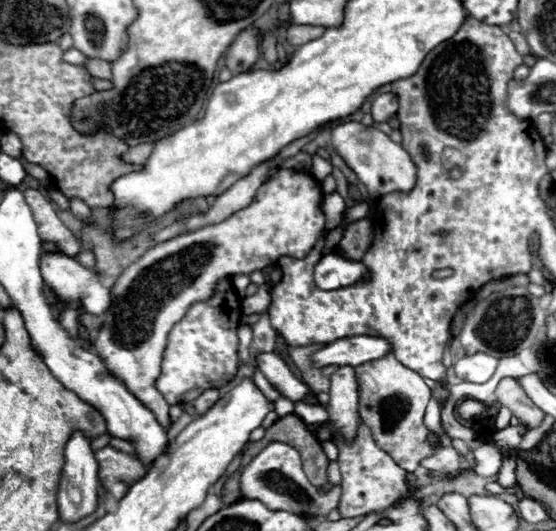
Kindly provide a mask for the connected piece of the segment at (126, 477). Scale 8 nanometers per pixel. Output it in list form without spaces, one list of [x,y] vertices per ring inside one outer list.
[[[105,446],[95,452],[99,462],[99,480],[103,488],[115,498],[121,500],[127,488],[145,474],[145,466],[133,454],[125,454],[111,446]]]

